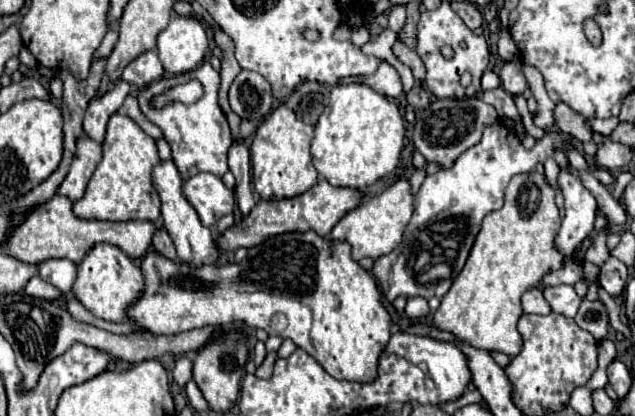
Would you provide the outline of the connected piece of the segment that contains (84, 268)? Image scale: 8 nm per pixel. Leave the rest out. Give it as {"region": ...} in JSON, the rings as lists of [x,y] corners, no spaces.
{"region":[[[93,245],[85,259],[77,265],[77,279],[73,283],[73,295],[95,315],[105,321],[127,321],[125,309],[143,291],[141,269],[115,245]]]}

